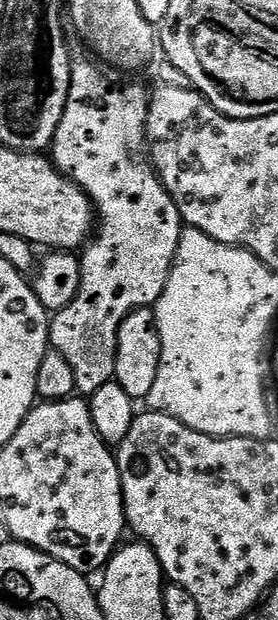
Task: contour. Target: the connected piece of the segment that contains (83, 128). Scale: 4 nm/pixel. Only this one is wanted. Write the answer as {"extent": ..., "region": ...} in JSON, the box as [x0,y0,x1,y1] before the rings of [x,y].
{"extent":[49,57,183,399],"region":[[[85,57],[73,61],[67,107],[51,146],[53,164],[60,173],[72,177],[73,182],[89,196],[95,206],[97,220],[95,232],[80,254],[79,295],[75,295],[75,299],[71,299],[63,311],[52,314],[49,323],[52,352],[67,359],[75,374],[77,393],[86,399],[99,391],[99,387],[114,380],[119,327],[131,311],[156,306],[159,295],[163,295],[163,287],[167,287],[175,251],[183,232],[179,207],[175,207],[175,199],[171,199],[165,184],[145,154],[145,124],[149,118],[150,90],[145,90],[141,85],[116,85],[100,69],[102,66],[96,60],[93,61]]]}

